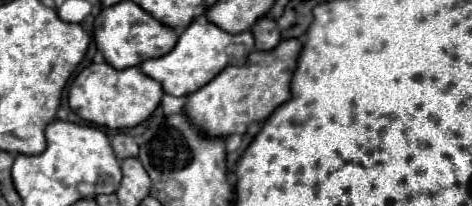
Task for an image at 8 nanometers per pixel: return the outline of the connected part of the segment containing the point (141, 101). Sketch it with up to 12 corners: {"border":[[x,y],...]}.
{"border":[[89,64],[69,106],[95,126],[141,124],[161,84],[139,66]]}

